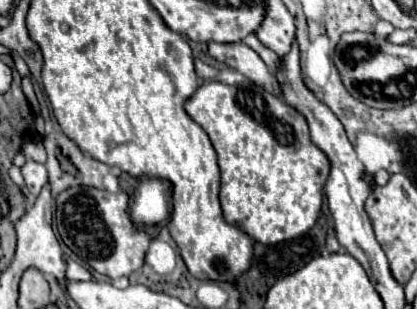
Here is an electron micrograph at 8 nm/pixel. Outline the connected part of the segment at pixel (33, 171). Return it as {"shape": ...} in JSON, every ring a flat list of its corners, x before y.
{"shape":[[27,160,21,168,21,174,25,178,25,184,33,196,39,196,43,186,47,184,47,168,43,164,37,164,33,160]]}

